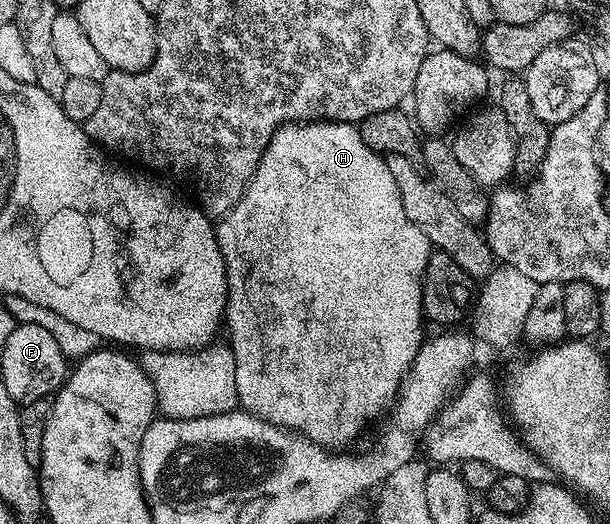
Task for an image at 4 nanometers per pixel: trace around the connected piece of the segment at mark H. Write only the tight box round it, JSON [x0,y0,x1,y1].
[215,122,434,450]

